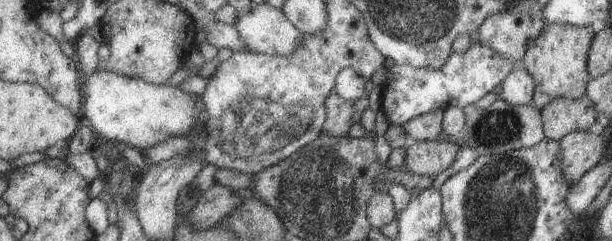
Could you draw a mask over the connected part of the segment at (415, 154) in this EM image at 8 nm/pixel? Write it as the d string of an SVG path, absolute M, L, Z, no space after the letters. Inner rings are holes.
M416 141L406 149L404 169L422 176L436 177L453 165L460 149L460 145L452 141Z

